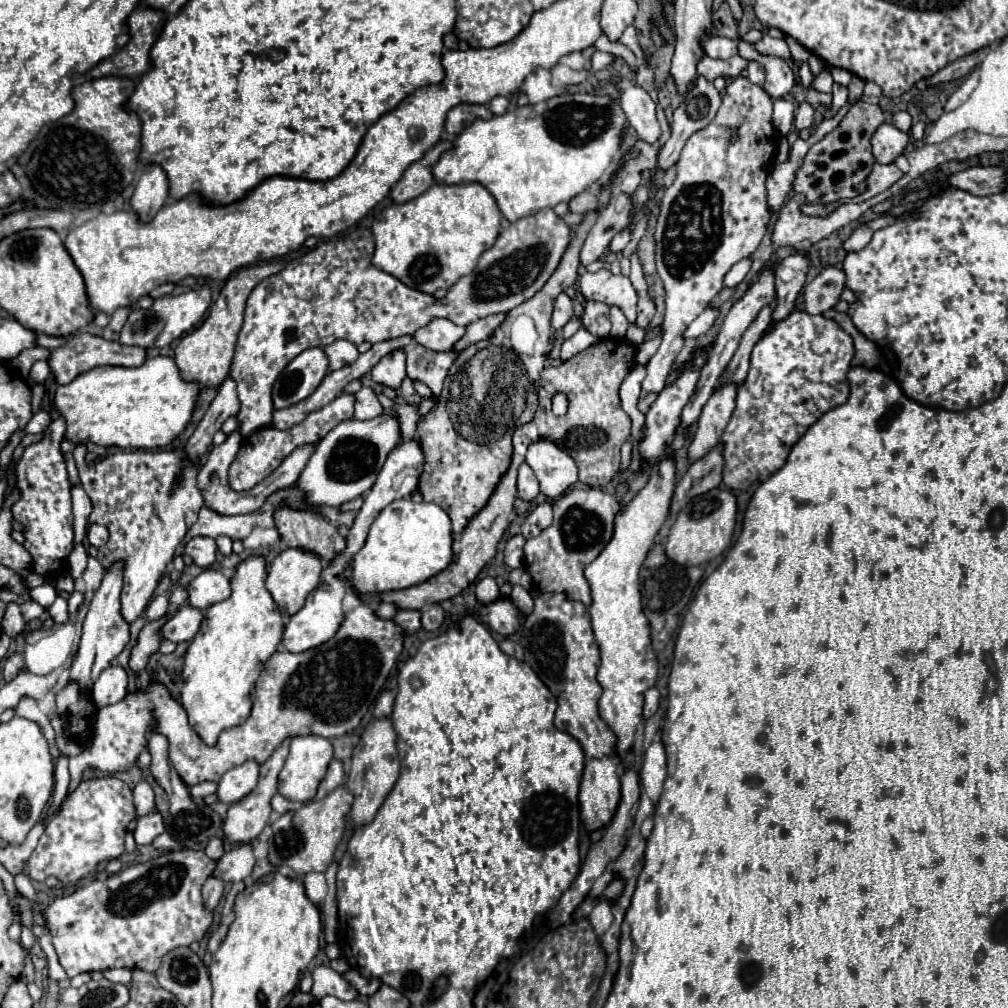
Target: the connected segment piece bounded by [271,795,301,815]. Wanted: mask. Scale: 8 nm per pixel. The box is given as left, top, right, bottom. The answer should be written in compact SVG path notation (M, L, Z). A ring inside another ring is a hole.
M275 795L275 797L271 799L271 807L273 807L273 811L277 811L279 815L283 815L283 813L287 813L287 811L291 811L291 809L299 809L301 803L291 803L291 801L287 801L285 797Z

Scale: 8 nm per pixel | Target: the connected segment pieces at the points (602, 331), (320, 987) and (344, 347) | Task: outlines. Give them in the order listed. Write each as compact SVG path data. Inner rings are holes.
M587 301L587 307L585 307L585 315L583 315L583 327L603 339L609 335L609 329L611 329L611 321L609 321L609 307L605 303L595 303L595 301Z
M315 967L313 971L313 989L311 995L315 999L323 999L325 995L333 995L341 1001L353 1001L359 997L359 993L331 967Z
M335 341L335 343L327 345L325 353L329 357L329 369L331 371L345 367L345 365L353 363L359 357L357 347L353 343L347 343L347 341Z

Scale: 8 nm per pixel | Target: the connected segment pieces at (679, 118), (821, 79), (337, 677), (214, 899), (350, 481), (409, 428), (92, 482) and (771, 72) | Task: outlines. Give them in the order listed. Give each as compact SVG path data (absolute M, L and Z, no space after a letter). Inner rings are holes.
M699 77L695 89L683 97L683 103L673 113L671 137L659 151L657 169L667 171L679 159L679 153L685 141L689 139L689 135L707 127L715 117L719 105L721 105L719 91L713 87L711 81L707 81L705 77Z
M825 69L821 75L817 75L817 77L813 79L813 89L815 89L815 91L831 93L831 87L833 87L833 79L831 79L829 69Z
M361 603L345 615L339 631L327 643L303 653L277 651L265 663L257 681L249 719L241 727L223 731L215 747L207 747L201 737L195 735L189 727L185 709L171 699L169 691L161 683L151 683L147 691L131 693L123 701L97 711L93 747L69 759L69 791L79 785L85 769L99 769L105 773L127 771L147 745L147 729L159 731L169 739L171 763L187 787L207 779L219 781L229 769L249 759L265 763L273 749L287 737L321 735L331 739L351 733L375 703L403 649L403 639L403 631L391 619L379 619L369 605Z
M211 875L207 881L205 881L205 885L203 885L203 903L205 903L205 907L209 909L209 911L213 911L215 907L217 907L217 903L219 903L219 899L221 899L221 895L223 895L223 879L219 879L219 877L215 877L215 875Z
M379 415L369 421L343 421L317 443L305 471L301 471L299 479L295 481L295 487L303 493L305 503L311 507L339 507L365 495L373 487L387 455L397 445L399 421L393 415Z
M393 403L393 411L399 413L399 421L401 421L401 441L415 439L417 407L415 405L397 405L397 403Z
M77 443L73 457L77 461L81 485L93 503L89 523L99 523L109 529L109 541L105 545L107 551L103 553L101 547L97 559L105 569L115 561L125 563L121 615L131 625L145 611L159 579L175 555L177 545L187 533L185 513L191 509L199 511L203 507L203 497L197 487L199 469L185 461L183 449L161 453L115 453L97 461L93 467L87 467L83 443Z
M741 41L739 47L743 49L743 53L747 53L753 59L757 59L765 67L765 83L761 87L763 87L763 91L767 91L767 95L771 99L785 97L791 91L791 87L795 83L795 77L793 77L791 67L787 65L787 61L783 61L779 57L757 55L757 51L751 51L749 49L751 43L745 43L745 41Z

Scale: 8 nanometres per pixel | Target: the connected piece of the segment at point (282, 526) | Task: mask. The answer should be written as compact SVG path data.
M281 507L275 511L275 525L287 547L315 553L323 561L333 559L345 547L345 539L319 513Z

